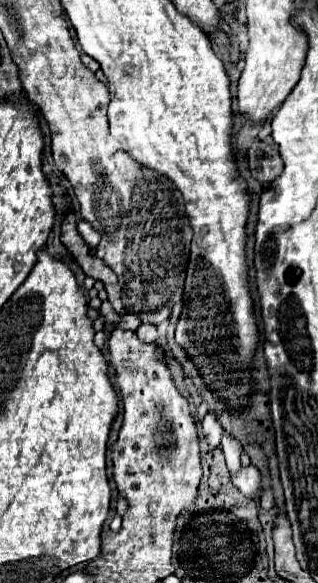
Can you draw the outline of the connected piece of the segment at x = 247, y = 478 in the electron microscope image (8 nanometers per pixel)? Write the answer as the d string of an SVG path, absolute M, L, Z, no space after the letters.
M255 466L241 468L239 472L231 474L231 482L245 494L245 496L255 496L261 490L261 474Z

